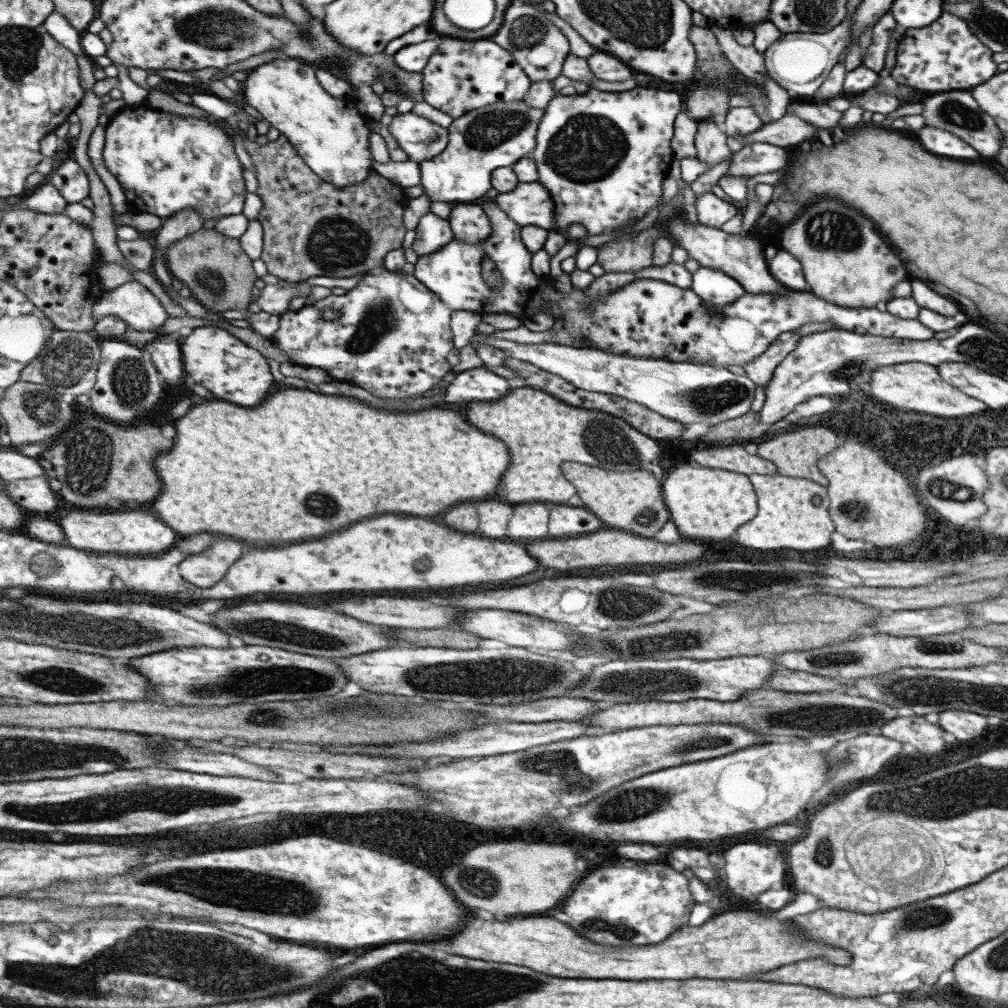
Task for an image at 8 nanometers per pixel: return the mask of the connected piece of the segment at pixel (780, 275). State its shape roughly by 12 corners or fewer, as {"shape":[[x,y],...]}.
{"shape":[[779,248],[770,275],[791,291],[808,291],[800,262]]}

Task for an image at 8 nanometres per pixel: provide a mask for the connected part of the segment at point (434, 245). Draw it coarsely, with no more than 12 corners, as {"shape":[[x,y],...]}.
{"shape":[[430,210],[419,217],[409,247],[417,256],[454,237],[448,220]]}

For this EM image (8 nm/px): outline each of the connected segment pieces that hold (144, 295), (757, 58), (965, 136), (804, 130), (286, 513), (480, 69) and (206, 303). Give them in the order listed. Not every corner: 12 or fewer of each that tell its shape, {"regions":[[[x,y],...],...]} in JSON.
{"regions":[[[137,279],[107,290],[97,322],[119,316],[129,329],[155,332],[170,315]],[[713,26],[721,53],[736,71],[763,86],[763,53],[737,44],[733,30]],[[970,91],[926,94],[923,124],[995,156],[1004,136]],[[793,112],[736,138],[745,145],[805,142],[815,126]],[[203,402],[159,456],[179,536],[315,540],[499,488],[449,408]],[[441,38],[419,73],[453,120],[531,83],[491,40]],[[201,229],[169,273],[209,312],[244,312],[257,274],[238,238]]]}

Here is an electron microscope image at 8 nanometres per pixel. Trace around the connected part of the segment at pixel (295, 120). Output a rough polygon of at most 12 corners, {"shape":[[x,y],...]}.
{"shape":[[303,61],[247,72],[249,106],[323,180],[374,166],[354,101],[327,94]]}

